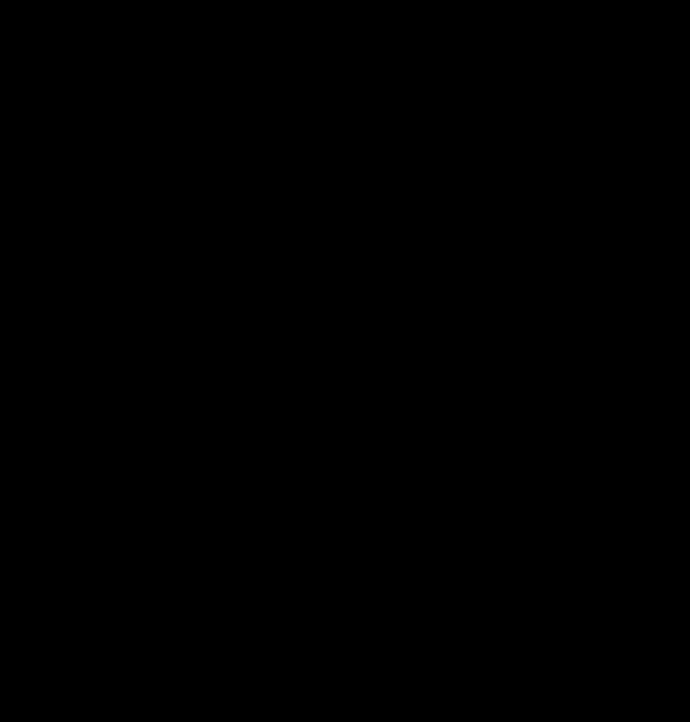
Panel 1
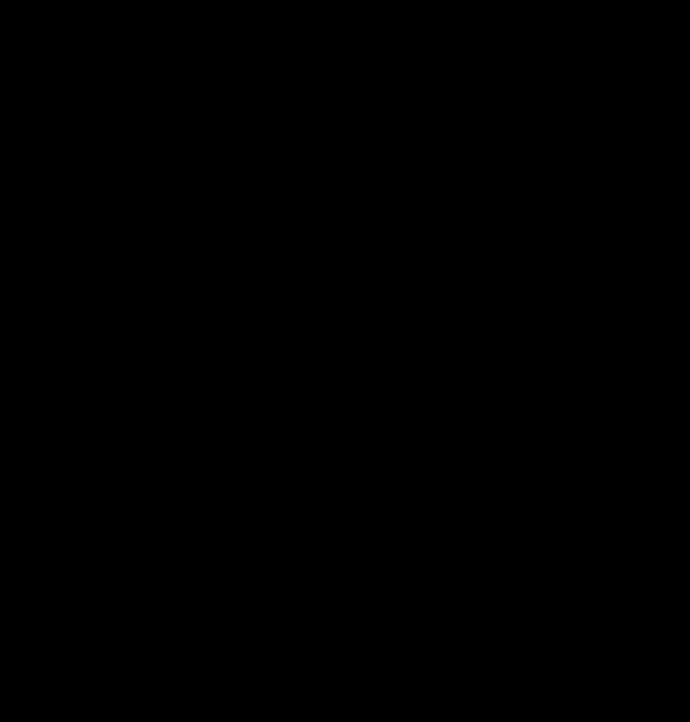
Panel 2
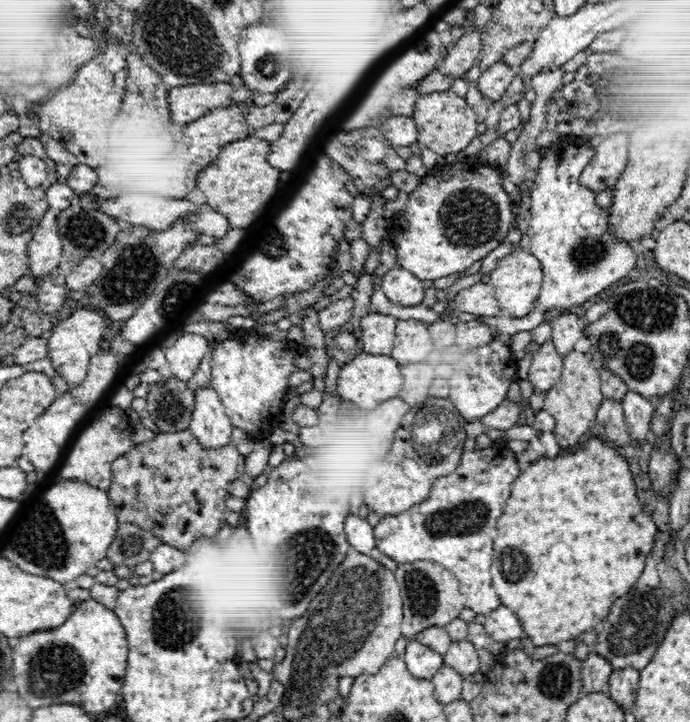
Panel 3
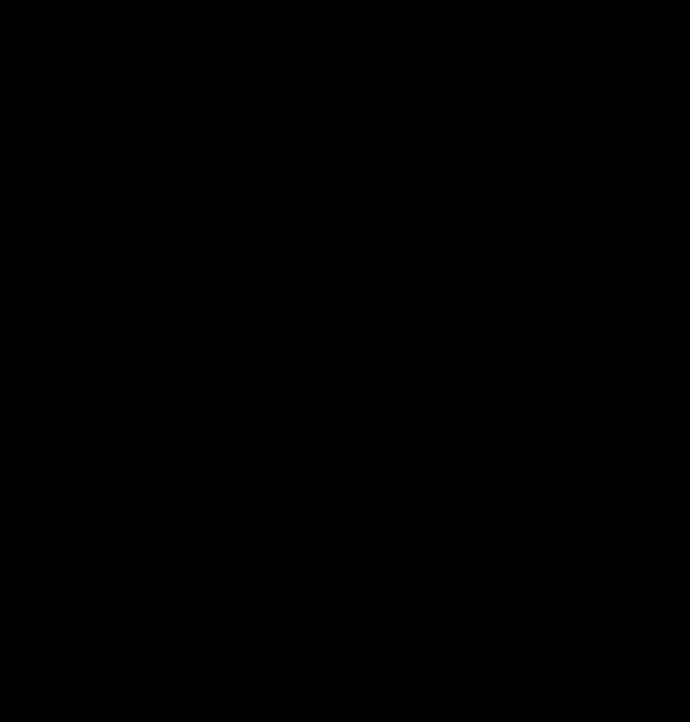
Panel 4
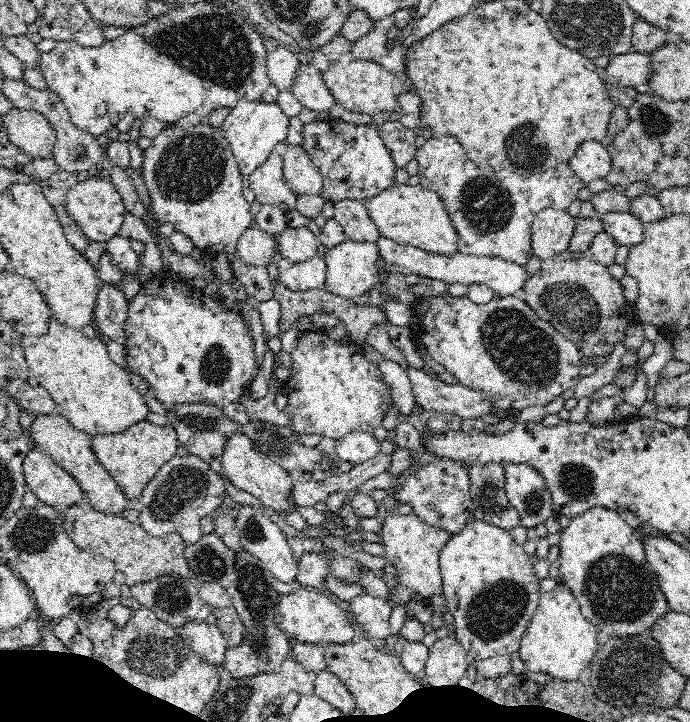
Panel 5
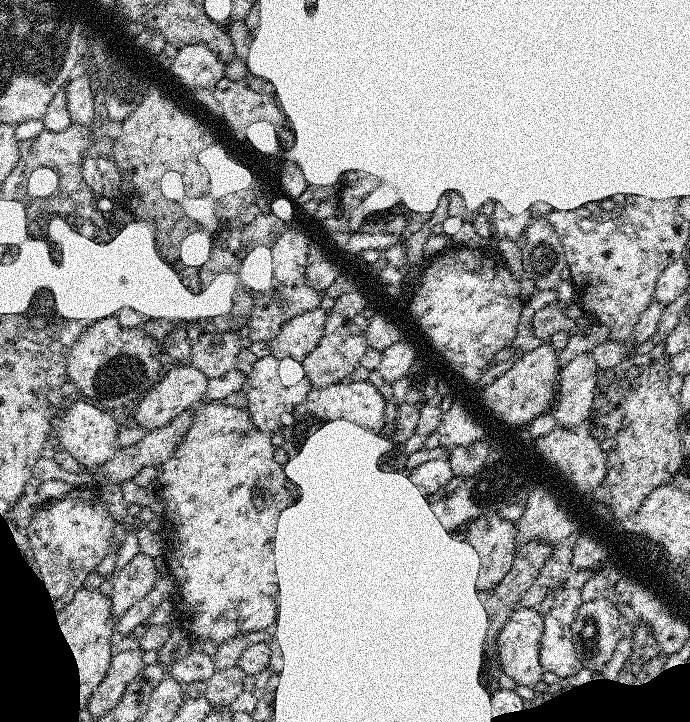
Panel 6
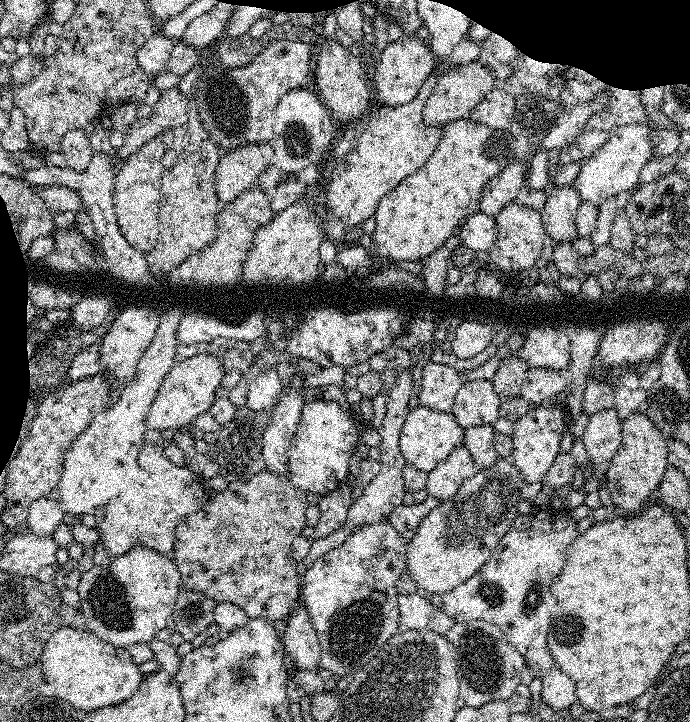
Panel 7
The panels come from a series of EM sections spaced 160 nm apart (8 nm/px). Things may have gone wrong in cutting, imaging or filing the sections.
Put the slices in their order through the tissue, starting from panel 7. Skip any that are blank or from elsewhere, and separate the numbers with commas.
7, 3, 5, 6

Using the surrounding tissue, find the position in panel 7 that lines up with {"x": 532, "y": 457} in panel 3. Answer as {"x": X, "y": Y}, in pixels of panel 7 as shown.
{"x": 591, "y": 515}

